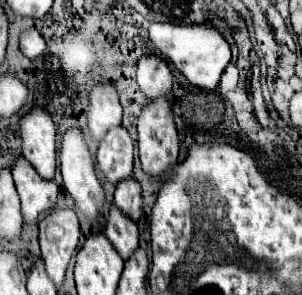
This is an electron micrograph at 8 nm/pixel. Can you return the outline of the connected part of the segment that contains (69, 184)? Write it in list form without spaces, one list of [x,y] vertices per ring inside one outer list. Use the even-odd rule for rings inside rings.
[[[69,126],[63,136],[61,136],[61,154],[59,154],[59,162],[61,162],[61,174],[63,174],[63,186],[69,192],[69,196],[75,200],[75,208],[81,210],[87,218],[97,218],[103,204],[105,204],[105,194],[103,194],[103,186],[95,174],[95,164],[93,158],[89,154],[87,142],[83,138],[83,130],[81,126]]]

